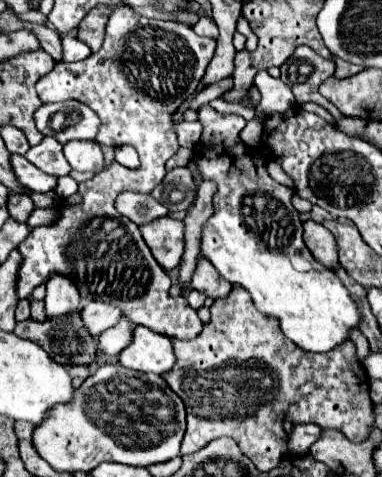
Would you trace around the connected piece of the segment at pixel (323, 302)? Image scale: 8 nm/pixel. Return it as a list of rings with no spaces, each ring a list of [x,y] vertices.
[[[204,105],[200,107],[200,123],[204,125],[202,137],[208,139],[208,145],[196,155],[198,171],[202,179],[212,179],[218,185],[218,191],[214,195],[214,215],[208,219],[202,233],[202,255],[218,269],[218,273],[226,281],[242,285],[250,293],[260,313],[280,319],[282,333],[300,349],[310,353],[324,353],[334,349],[342,341],[348,341],[350,331],[358,329],[360,325],[360,311],[336,273],[320,265],[304,245],[300,213],[290,203],[294,191],[276,183],[266,171],[266,159],[258,151],[250,151],[248,147],[244,147],[244,143],[240,141],[238,135],[246,125],[244,117],[222,115],[210,105]]]

